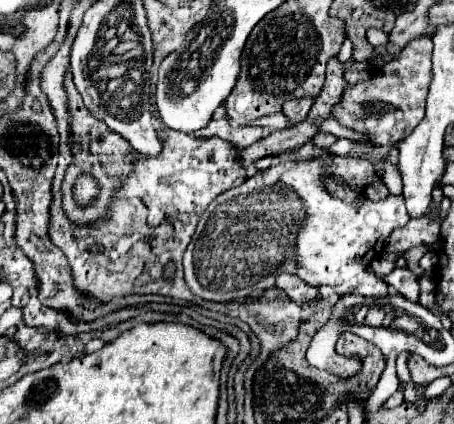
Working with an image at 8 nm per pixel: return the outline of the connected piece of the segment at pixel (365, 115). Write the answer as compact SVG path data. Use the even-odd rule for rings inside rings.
M419 38L413 40L401 54L397 60L383 64L383 72L375 72L371 74L371 78L367 82L357 82L355 86L347 86L341 104L335 108L333 116L339 124L365 132L373 138L375 144L385 146L385 144L395 144L399 140L403 140L405 136L409 136L413 132L413 128L423 120L423 112L425 112L425 98L427 98L427 90L429 90L429 82L431 82L431 52L433 52L433 42Z

